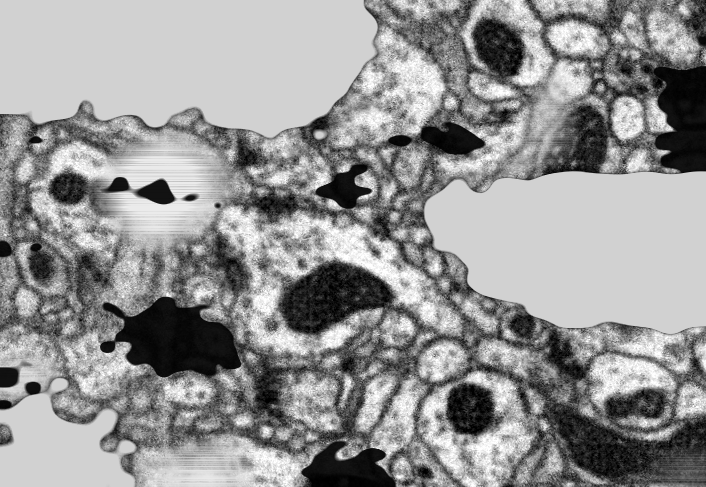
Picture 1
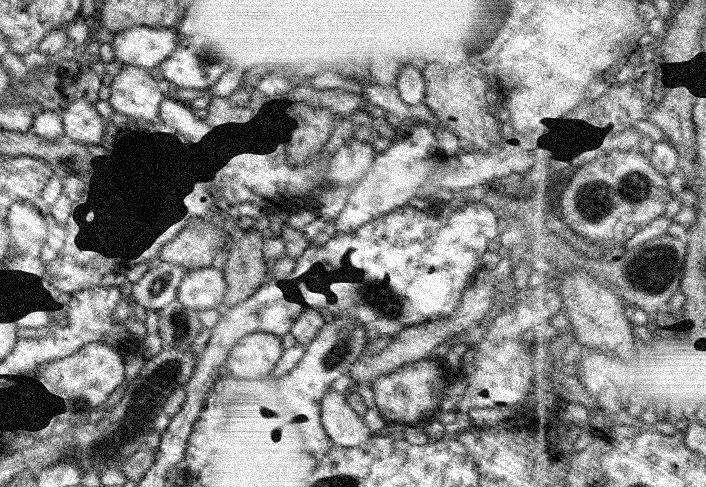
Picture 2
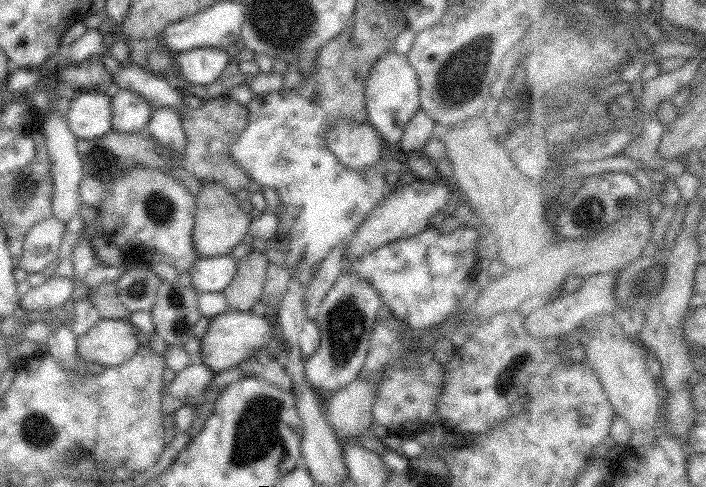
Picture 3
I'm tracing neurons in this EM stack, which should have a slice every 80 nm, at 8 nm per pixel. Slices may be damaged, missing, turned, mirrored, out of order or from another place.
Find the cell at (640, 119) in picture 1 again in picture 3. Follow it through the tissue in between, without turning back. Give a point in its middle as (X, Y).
(88, 115)

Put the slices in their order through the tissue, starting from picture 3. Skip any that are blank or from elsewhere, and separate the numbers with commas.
3, 2, 1

